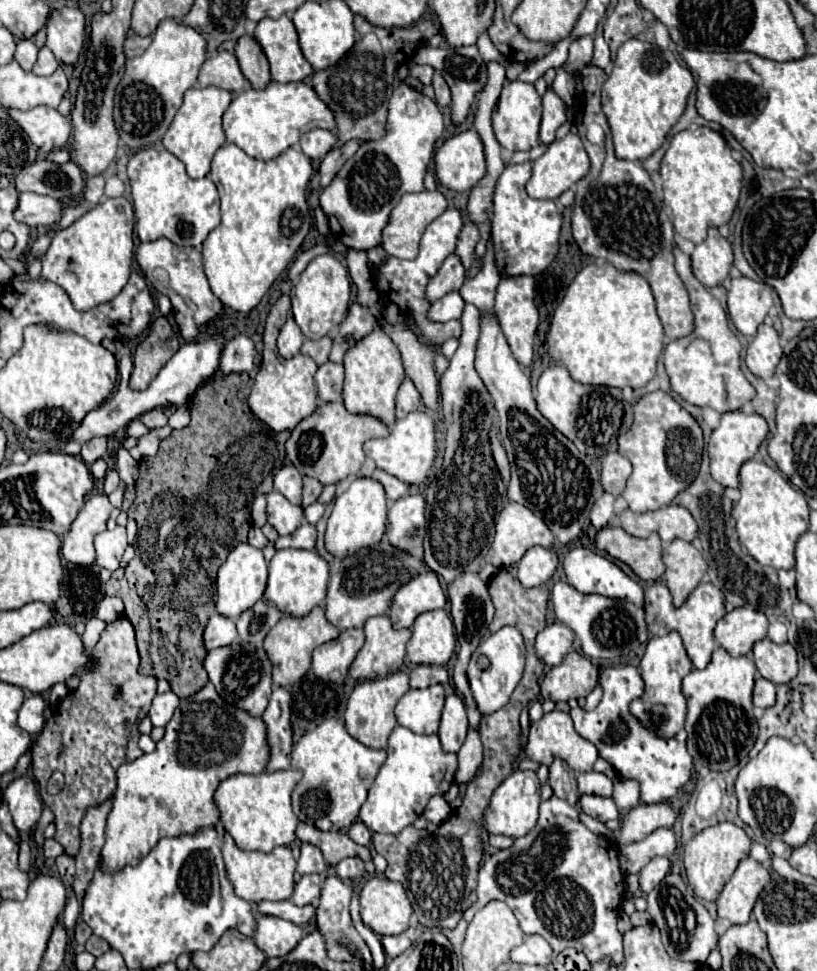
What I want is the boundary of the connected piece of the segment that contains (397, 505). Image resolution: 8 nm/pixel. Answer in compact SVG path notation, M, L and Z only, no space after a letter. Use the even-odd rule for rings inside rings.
M420 494L404 496L390 504L386 536L396 550L416 552L426 536L426 502Z

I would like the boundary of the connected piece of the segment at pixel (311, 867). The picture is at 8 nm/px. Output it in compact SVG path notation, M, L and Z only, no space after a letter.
M302 844L302 854L298 858L298 874L322 874L326 870L326 862L324 856L320 854L320 850L312 844Z

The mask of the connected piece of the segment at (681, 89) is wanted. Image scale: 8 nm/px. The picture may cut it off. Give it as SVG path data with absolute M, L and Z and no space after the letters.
M638 38L624 42L618 48L614 70L602 86L602 110L604 110L610 130L612 130L616 156L624 158L624 160L644 160L654 150L658 150L662 146L666 134L670 132L670 128L682 116L692 88L694 88L694 78L692 78L690 70L682 68L670 50L662 50L656 44L642 42Z

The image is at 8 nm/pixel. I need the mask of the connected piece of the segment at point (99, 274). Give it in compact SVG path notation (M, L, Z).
M108 198L80 216L72 226L56 232L50 242L50 248L42 256L42 278L58 284L66 290L76 310L90 310L98 304L110 302L128 282L134 256L134 208L128 198Z

